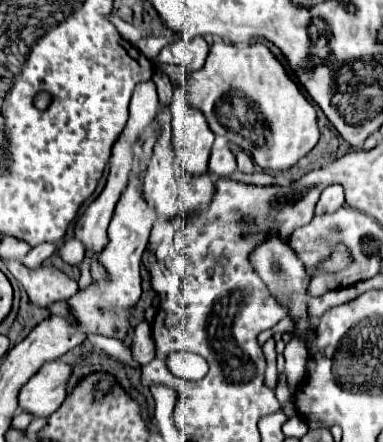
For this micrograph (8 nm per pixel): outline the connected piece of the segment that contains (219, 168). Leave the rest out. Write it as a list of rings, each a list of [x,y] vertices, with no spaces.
[[[214,148],[208,162],[208,174],[212,176],[230,176],[236,170],[236,158],[230,148]]]

